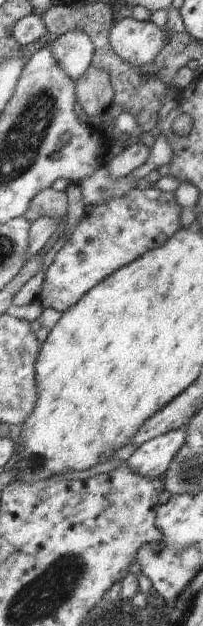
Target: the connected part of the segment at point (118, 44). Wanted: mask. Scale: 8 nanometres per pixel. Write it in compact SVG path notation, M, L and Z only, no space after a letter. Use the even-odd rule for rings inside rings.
M132 18L122 19L113 25L109 42L116 55L139 68L154 62L156 55L165 46L161 28Z

